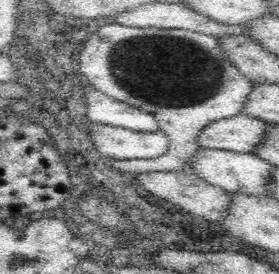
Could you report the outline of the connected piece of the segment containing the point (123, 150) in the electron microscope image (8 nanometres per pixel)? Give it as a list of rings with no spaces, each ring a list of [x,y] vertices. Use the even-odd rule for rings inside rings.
[[[92,122],[89,131],[98,153],[112,160],[155,160],[169,148],[168,136],[162,130],[144,133]]]

